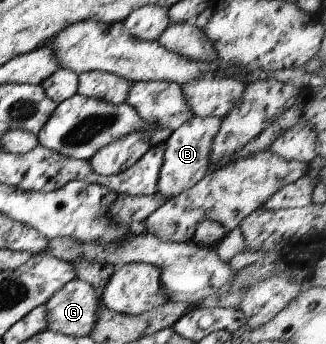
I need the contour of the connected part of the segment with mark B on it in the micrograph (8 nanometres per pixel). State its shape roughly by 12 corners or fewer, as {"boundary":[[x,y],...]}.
{"boundary":[[194,115],[164,142],[156,193],[166,199],[208,172],[221,119]]}

